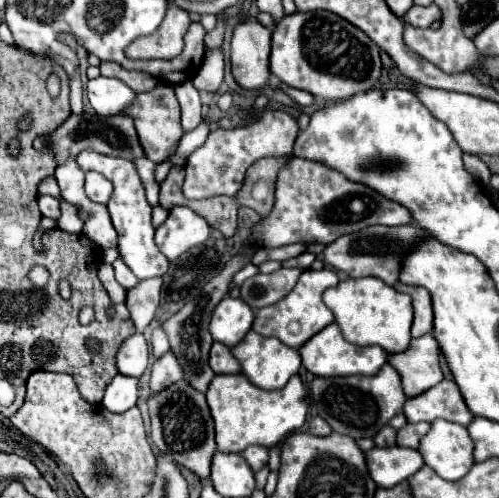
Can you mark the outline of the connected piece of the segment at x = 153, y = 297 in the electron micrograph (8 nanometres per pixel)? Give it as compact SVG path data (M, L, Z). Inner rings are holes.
M161 278L141 280L137 286L127 290L125 306L131 312L131 320L137 332L143 332L153 320L155 310L159 306L159 294L161 294Z

